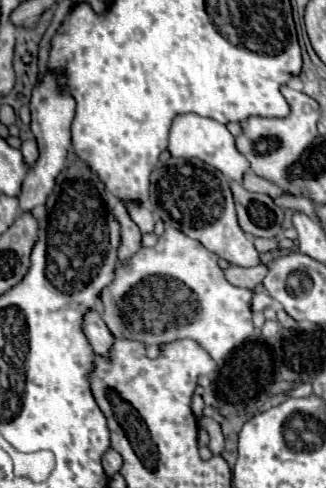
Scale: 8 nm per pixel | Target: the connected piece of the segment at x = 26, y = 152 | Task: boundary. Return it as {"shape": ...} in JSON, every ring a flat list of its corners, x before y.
{"shape":[[36,139,24,141,20,151,22,151,22,155,24,155,24,159,26,159,28,165,34,165,36,163,36,159,38,159,38,143,36,143]]}

